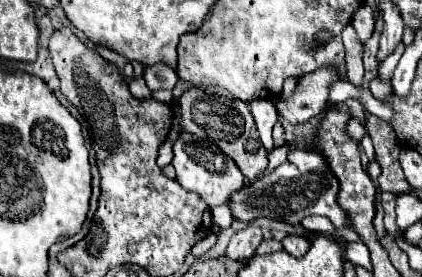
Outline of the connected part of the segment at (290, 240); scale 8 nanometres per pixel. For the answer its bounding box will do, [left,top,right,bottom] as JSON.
[282,235,312,257]

